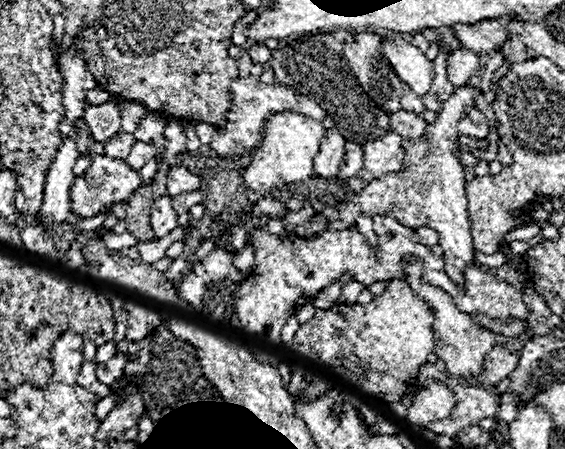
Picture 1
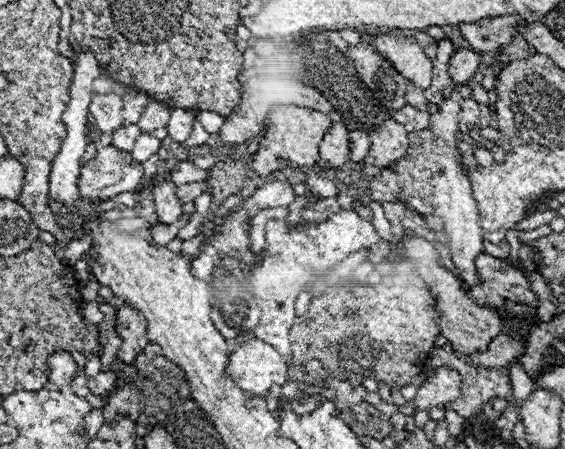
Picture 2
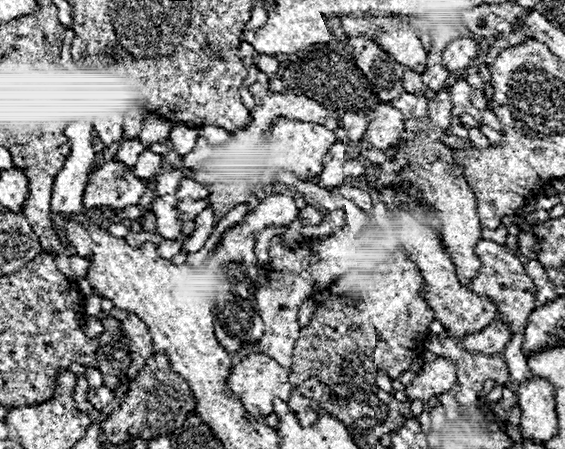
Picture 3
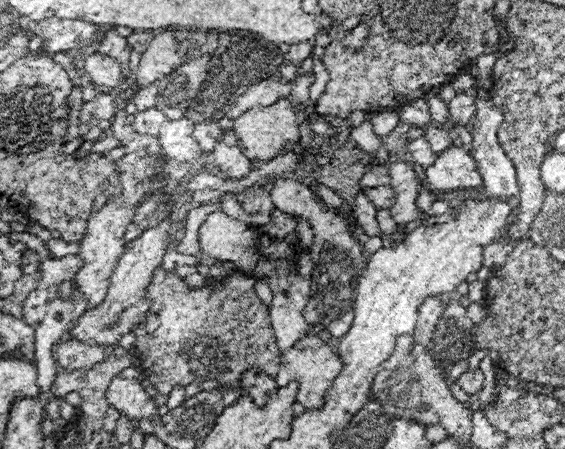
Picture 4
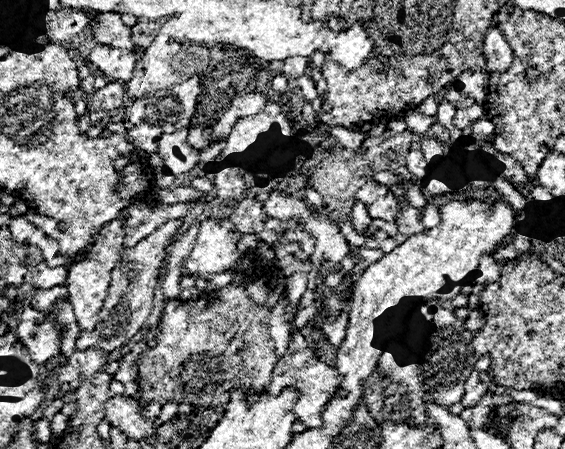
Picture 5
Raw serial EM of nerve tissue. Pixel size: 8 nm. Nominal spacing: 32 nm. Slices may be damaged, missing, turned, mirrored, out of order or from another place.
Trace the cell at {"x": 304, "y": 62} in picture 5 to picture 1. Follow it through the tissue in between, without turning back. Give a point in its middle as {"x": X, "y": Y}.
{"x": 261, "y": 53}

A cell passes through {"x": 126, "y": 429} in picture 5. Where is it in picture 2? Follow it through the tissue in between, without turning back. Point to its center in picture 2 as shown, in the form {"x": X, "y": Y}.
{"x": 445, "y": 386}

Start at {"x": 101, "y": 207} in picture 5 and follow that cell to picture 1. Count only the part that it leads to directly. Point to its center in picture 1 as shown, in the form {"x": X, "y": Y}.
{"x": 555, "y": 126}

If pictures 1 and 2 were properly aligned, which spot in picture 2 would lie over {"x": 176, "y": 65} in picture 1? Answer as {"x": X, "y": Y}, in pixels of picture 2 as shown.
{"x": 182, "y": 54}

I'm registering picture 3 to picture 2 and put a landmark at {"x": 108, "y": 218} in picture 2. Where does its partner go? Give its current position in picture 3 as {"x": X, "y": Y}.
{"x": 111, "y": 232}

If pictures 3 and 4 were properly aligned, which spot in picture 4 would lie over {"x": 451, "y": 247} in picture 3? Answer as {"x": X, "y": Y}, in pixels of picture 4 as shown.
{"x": 110, "y": 261}

